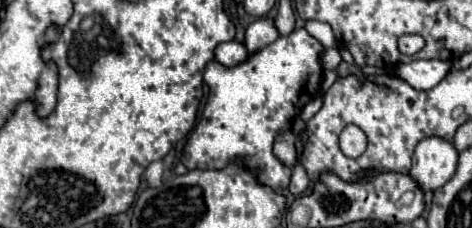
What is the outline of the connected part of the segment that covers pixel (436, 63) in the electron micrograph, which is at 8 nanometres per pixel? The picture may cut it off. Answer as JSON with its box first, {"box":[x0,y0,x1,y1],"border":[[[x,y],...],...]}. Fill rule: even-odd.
{"box":[395,59,451,91],"border":[[[415,59],[407,65],[395,67],[395,75],[403,77],[413,89],[427,91],[435,87],[451,69],[449,61],[441,59]]]}

